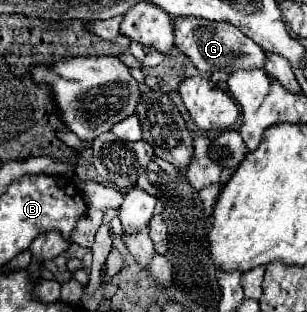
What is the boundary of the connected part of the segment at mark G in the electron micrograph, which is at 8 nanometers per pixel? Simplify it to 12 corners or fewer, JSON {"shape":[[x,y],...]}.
{"shape":[[174,18],[200,72],[264,70],[264,50],[228,22]]}

